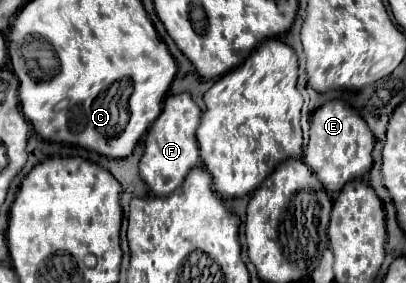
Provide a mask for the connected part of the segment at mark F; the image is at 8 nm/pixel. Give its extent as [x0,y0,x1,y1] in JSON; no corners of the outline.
[140,93,202,195]

